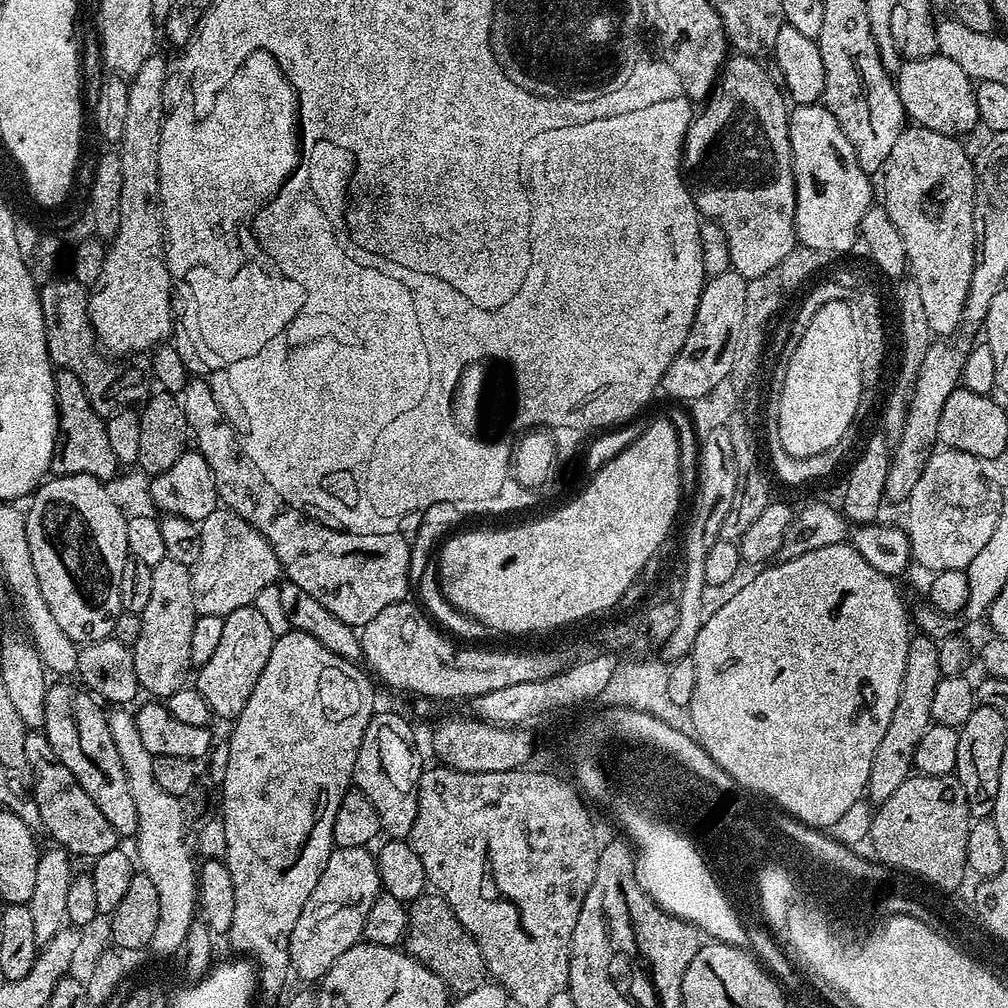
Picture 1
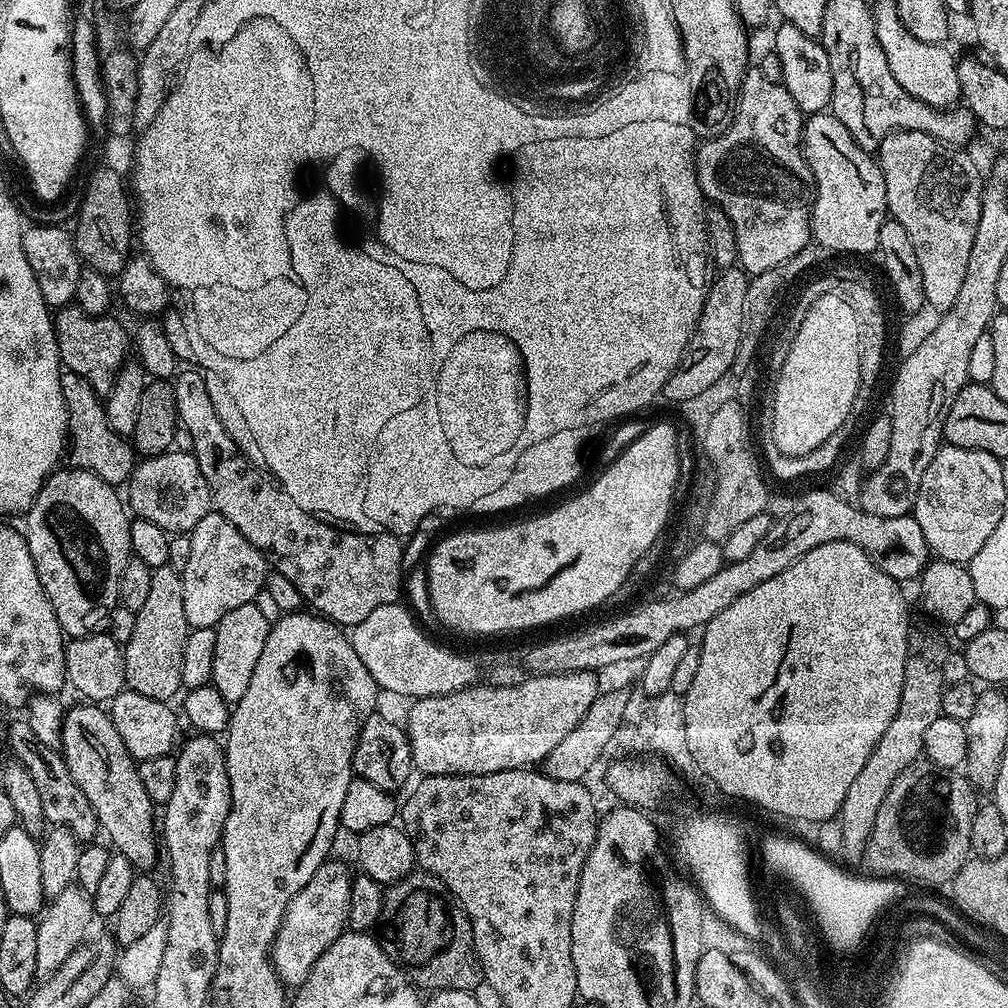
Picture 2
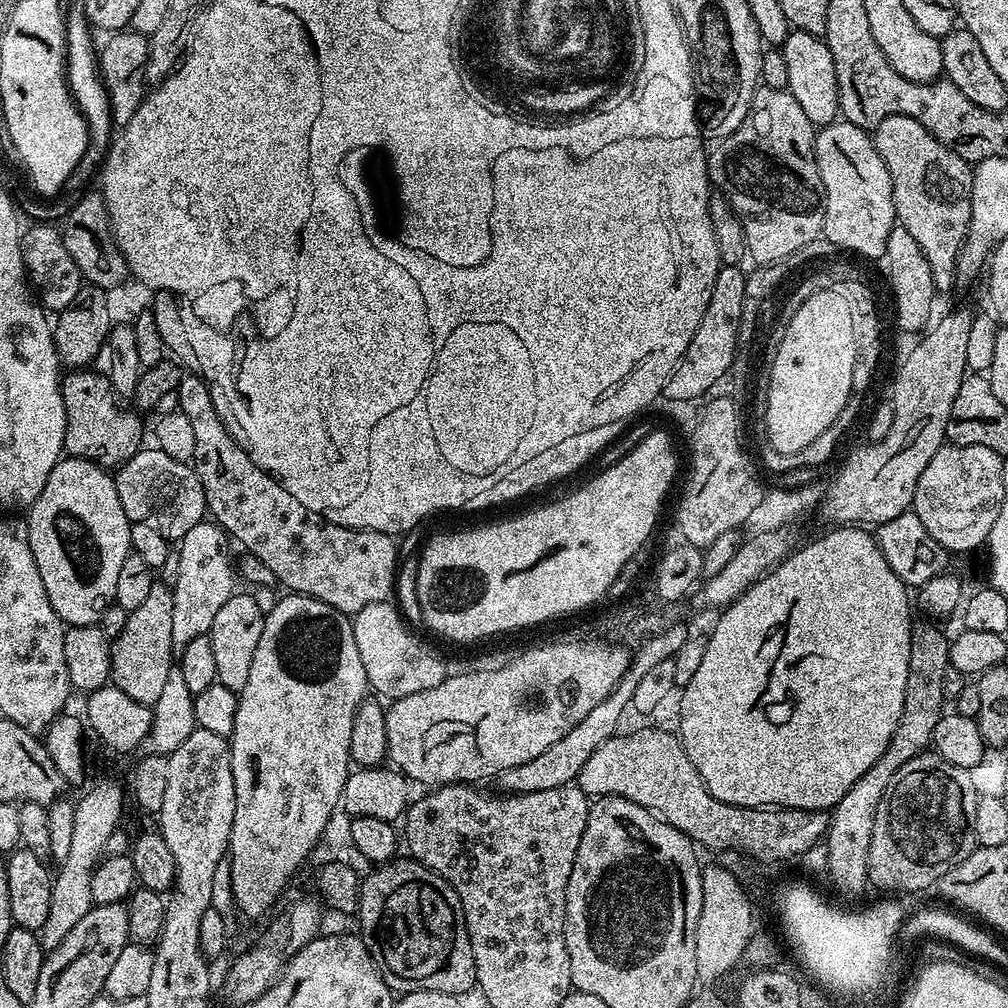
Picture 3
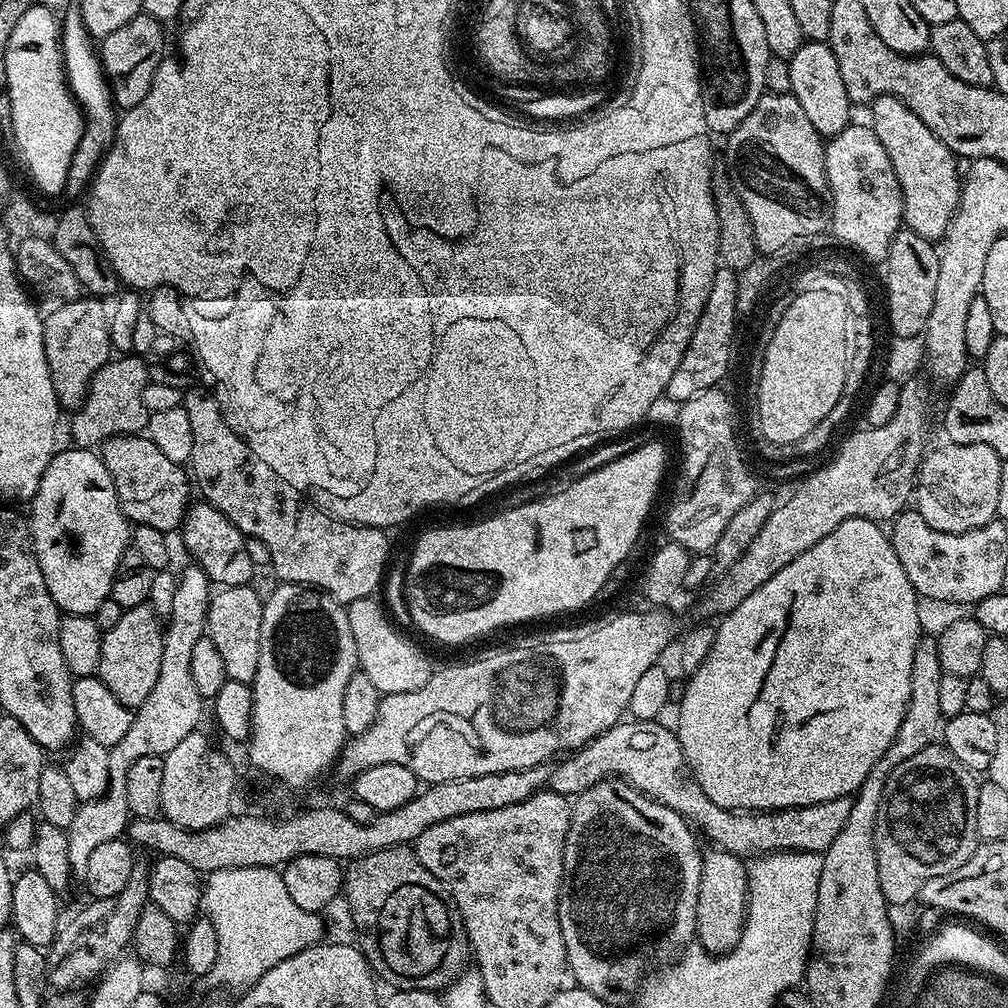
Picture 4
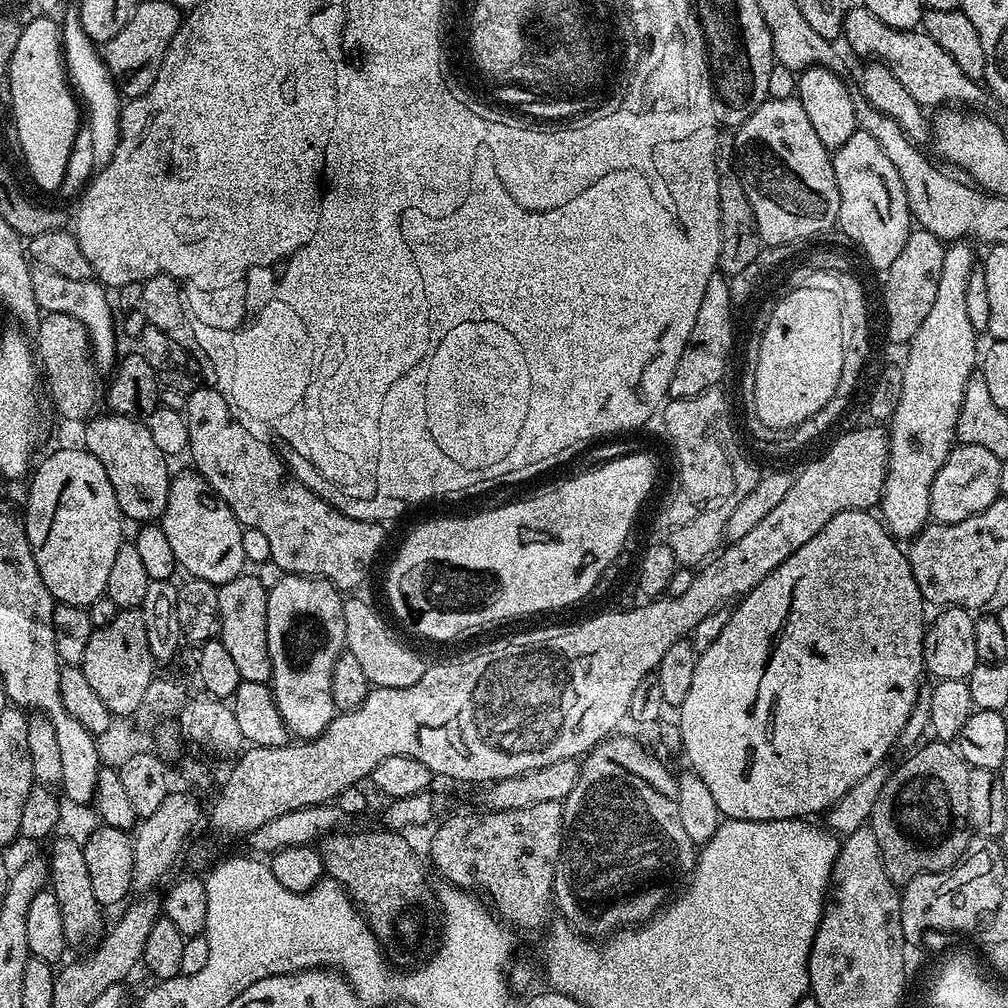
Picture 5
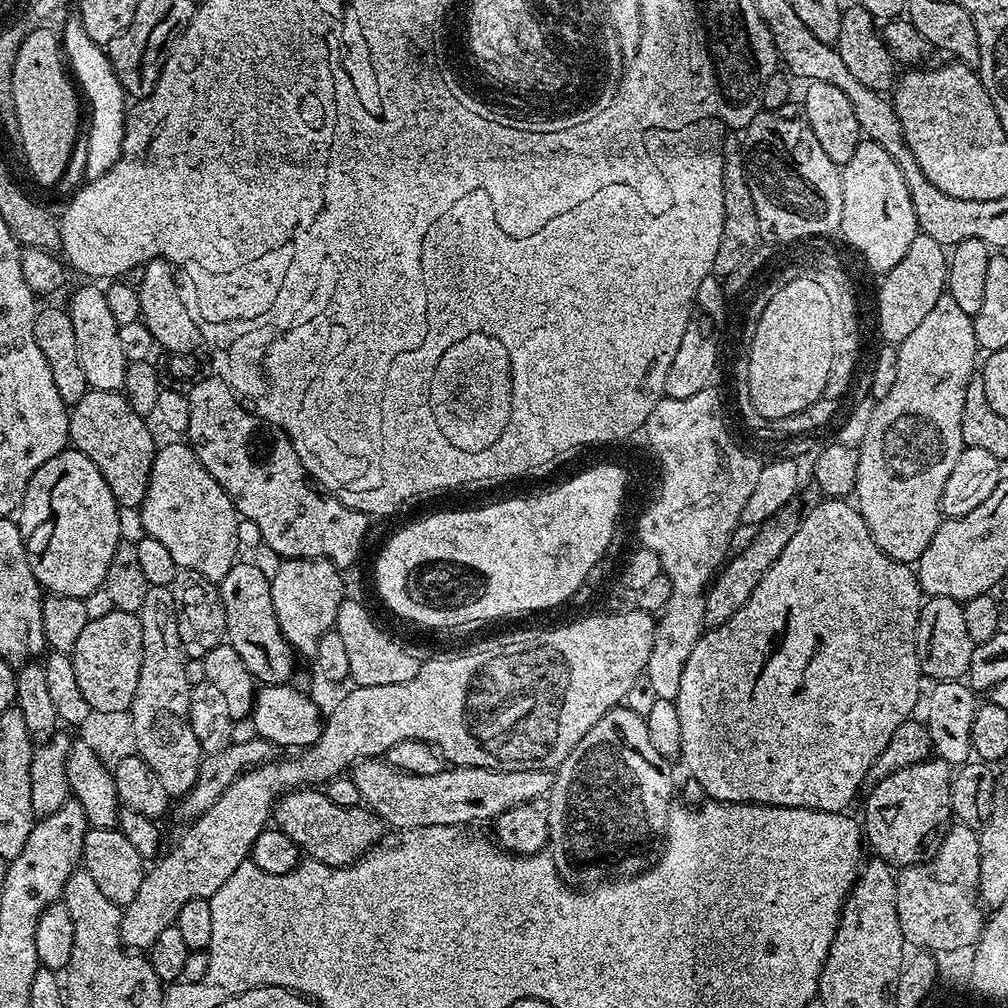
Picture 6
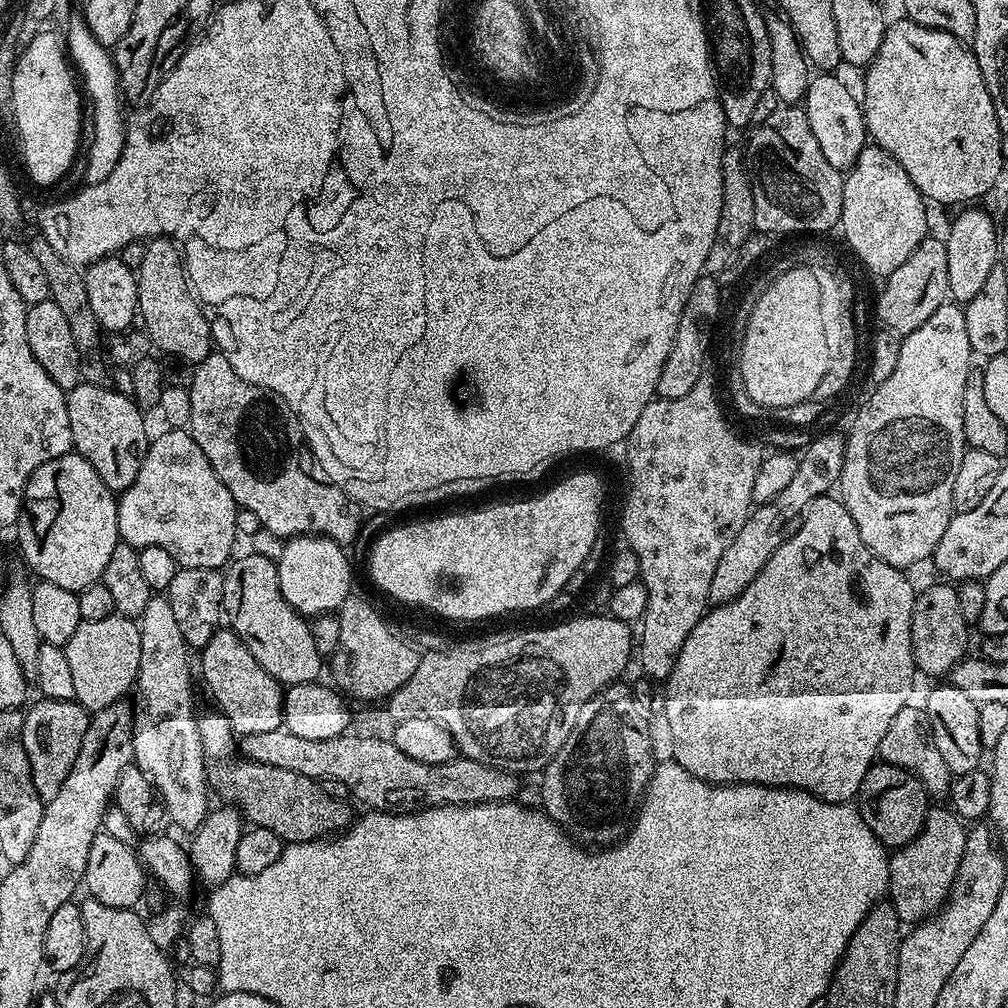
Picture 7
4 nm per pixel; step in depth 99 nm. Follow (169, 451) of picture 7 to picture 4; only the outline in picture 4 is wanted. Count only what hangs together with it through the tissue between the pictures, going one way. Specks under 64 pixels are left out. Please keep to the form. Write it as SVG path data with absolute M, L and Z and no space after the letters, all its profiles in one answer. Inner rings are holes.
M207 502L193 503L188 511L184 513L184 544L188 552L193 556L195 563L207 574L209 581L220 588L233 588L243 584L251 585L254 575L252 568L252 552L249 541L240 533L238 526L226 518Z

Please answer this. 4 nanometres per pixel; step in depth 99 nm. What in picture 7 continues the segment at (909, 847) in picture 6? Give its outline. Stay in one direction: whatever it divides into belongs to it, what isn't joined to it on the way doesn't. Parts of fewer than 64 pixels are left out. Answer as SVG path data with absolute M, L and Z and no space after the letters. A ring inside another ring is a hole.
M876 762L870 770L866 770L866 778L862 778L854 804L859 808L866 826L870 826L885 849L895 850L909 844L922 830L924 819L928 817L930 793L924 789L920 779L905 768Z

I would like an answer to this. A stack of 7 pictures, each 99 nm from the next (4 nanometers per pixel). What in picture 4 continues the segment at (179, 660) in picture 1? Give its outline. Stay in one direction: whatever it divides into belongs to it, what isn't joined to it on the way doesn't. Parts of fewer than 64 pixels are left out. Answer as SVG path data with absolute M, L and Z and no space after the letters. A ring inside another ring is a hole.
M149 603L125 608L122 619L109 632L102 635L102 654L98 662L98 675L101 682L130 709L137 709L146 702L154 682L158 682L158 670L162 667L162 642L164 628L161 617Z

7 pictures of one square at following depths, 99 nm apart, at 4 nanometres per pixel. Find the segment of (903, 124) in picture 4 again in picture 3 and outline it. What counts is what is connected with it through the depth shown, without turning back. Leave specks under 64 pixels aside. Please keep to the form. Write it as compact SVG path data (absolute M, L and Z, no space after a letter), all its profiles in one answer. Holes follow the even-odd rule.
M906 114L882 118L874 129L874 139L894 186L894 210L899 227L908 231L922 246L934 278L937 293L944 294L957 283L956 259L964 245L970 222L972 169L969 161L942 146L922 122Z

